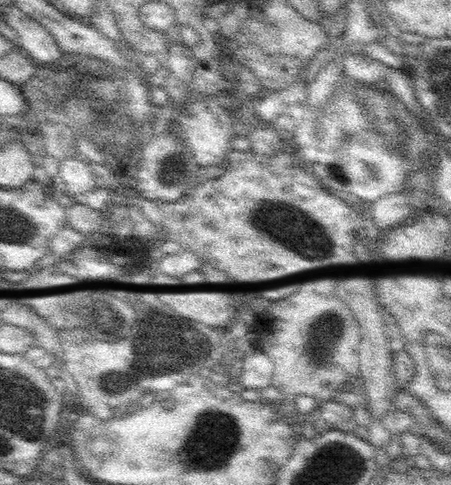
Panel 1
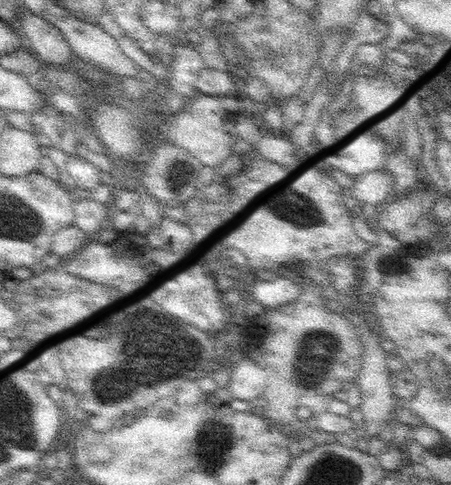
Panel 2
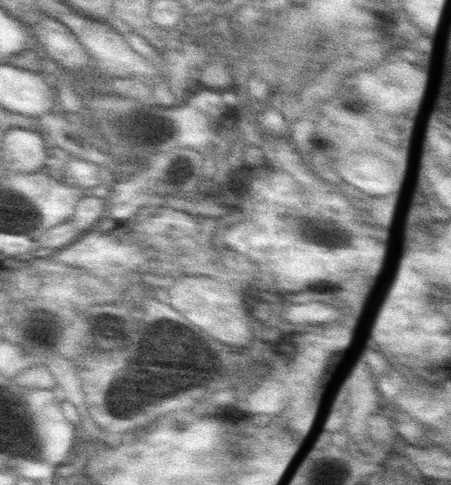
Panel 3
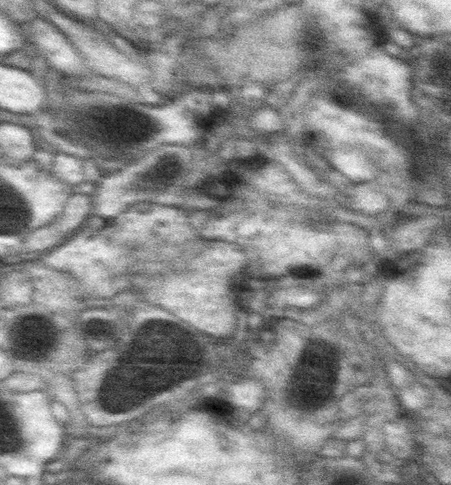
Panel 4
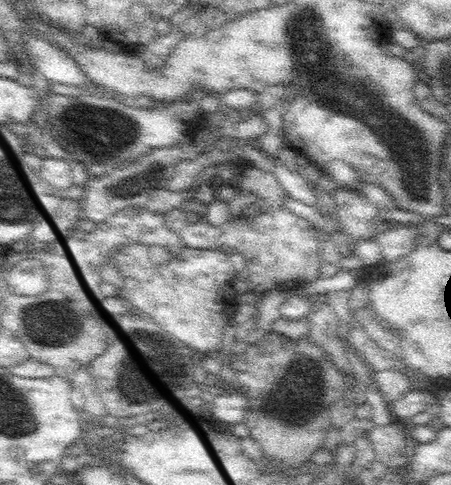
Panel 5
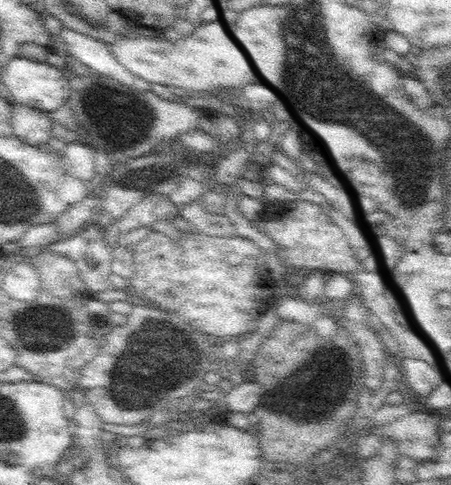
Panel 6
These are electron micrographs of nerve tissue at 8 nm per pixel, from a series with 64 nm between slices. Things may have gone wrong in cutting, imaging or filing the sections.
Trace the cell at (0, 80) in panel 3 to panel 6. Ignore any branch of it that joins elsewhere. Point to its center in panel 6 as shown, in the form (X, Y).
(35, 85)

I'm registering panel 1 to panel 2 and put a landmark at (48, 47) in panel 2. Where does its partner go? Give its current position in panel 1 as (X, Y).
(44, 54)

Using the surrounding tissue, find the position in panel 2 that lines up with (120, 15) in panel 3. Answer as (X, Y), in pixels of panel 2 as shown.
(111, 17)

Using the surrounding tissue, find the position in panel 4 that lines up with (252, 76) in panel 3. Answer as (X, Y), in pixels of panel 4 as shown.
(246, 76)

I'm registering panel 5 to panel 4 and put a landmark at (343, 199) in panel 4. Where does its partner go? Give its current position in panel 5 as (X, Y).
(332, 205)

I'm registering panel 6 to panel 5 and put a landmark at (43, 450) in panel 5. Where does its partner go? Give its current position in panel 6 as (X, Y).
(36, 457)

